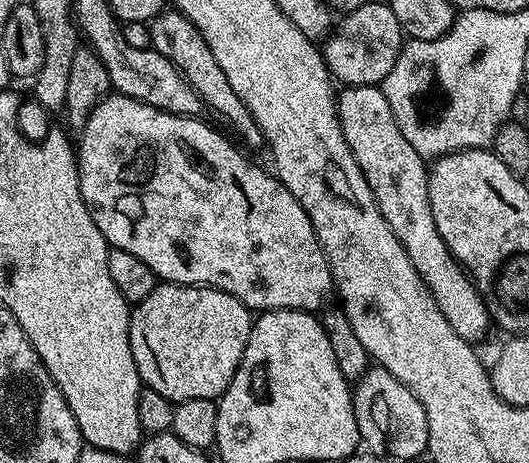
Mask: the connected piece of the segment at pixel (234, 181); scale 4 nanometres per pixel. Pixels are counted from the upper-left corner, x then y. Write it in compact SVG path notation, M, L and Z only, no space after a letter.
M116 93L106 95L105 99L99 101L99 105L95 105L95 109L87 117L84 127L80 128L81 140L76 140L75 150L81 196L95 225L99 225L99 233L103 233L110 248L139 257L139 261L143 261L143 265L147 265L147 269L151 269L157 274L158 280L182 285L214 287L235 297L253 313L287 310L320 312L326 306L324 303L328 301L329 294L331 296L334 294L335 288L329 262L319 245L317 234L311 225L311 217L307 217L303 205L299 205L299 201L295 201L293 194L281 184L276 174L269 172L268 175L263 168L256 167L244 155L246 152L228 134L226 134L227 136L220 135L215 128L208 127L203 120L204 118L192 115L172 115L138 99Z

